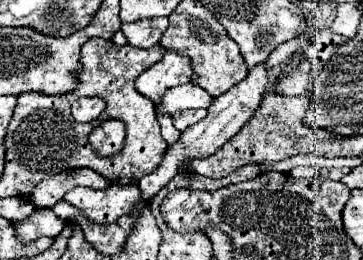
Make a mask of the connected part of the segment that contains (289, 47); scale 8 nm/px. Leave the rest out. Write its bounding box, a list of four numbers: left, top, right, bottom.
[265,33,309,70]

